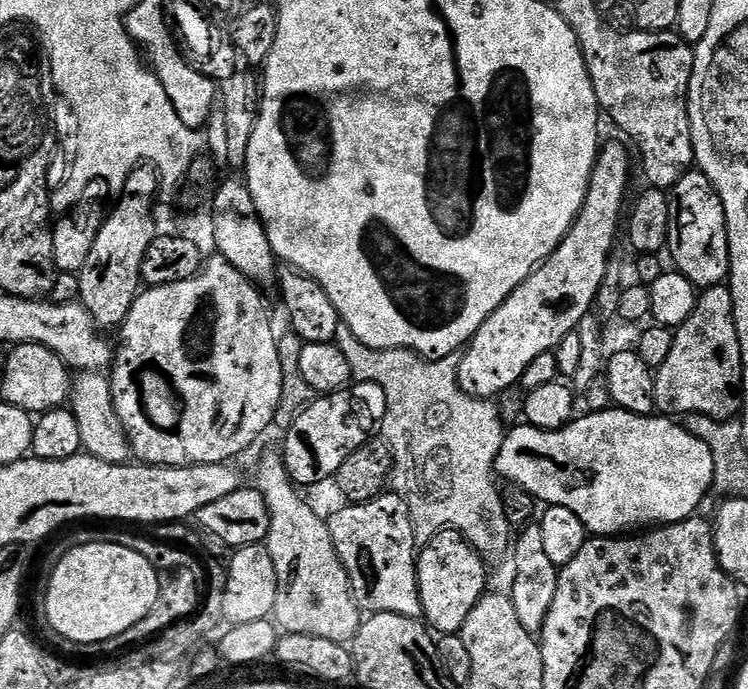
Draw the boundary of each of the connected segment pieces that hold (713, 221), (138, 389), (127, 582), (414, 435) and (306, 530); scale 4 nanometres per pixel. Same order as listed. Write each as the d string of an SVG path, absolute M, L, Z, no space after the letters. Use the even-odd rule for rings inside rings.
M699 170L687 172L670 190L670 230L666 245L667 255L672 255L675 271L681 272L697 289L723 285L728 278L728 223L722 198L706 173Z
M212 254L204 261L204 267L196 276L182 282L163 284L157 288L145 287L130 306L123 324L118 329L120 348L115 349L110 379L112 382L112 401L118 418L128 435L128 445L132 447L132 456L145 464L161 464L167 468L185 468L191 464L222 464L235 461L239 452L244 452L264 431L273 427L275 411L278 410L279 398L282 397L282 367L278 362L278 332L272 329L268 321L268 312L264 309L264 300L260 297L261 289L248 280L226 258Z
M122 542L77 544L74 550L70 550L70 554L62 557L56 568L51 569L50 575L48 597L44 600L48 624L57 632L55 635L59 639L75 644L97 644L110 638L118 638L118 634L126 634L130 626L142 622L142 618L150 614L160 593L160 572L150 562L146 562L142 554L130 550Z
M345 327L336 332L335 345L350 364L353 381L377 383L386 394L386 412L382 419L383 439L392 452L391 479L396 479L406 506L416 527L416 543L429 544L439 532L449 530L460 533L485 561L500 560L509 555L514 540L513 521L504 524L500 509L506 504L496 489L494 475L496 459L502 450L506 435L506 424L500 421L500 412L488 398L471 396L460 389L456 380L460 356L447 356L441 360L430 360L408 351L407 348L371 348L357 340Z
M279 451L261 454L260 473L254 486L262 498L266 498L270 517L266 547L270 558L274 558L274 570L278 574L275 623L285 633L312 635L338 644L351 641L361 626L362 609L352 592L348 569L338 558L326 520L310 510L297 485L288 479L284 458Z

